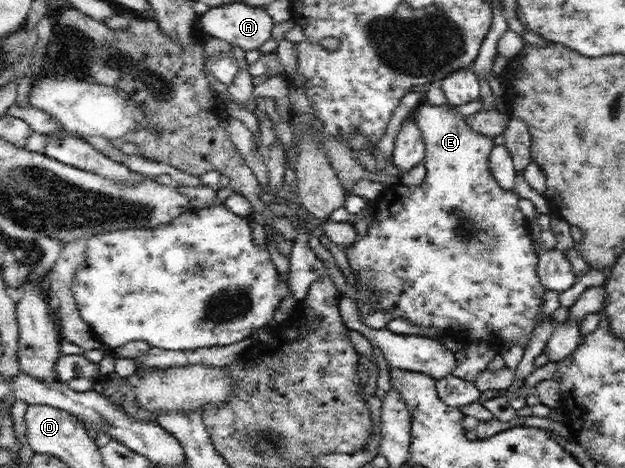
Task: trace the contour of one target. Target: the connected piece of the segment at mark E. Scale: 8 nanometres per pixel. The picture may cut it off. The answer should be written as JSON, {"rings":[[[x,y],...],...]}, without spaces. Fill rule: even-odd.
{"rings":[[[425,98],[420,103],[418,108],[415,108],[411,113],[411,118],[420,130],[426,145],[426,158],[424,160],[427,168],[427,175],[424,183],[418,189],[403,188],[403,194],[399,198],[392,201],[389,211],[391,213],[392,222],[380,220],[378,228],[370,228],[370,234],[366,238],[358,240],[356,244],[347,252],[351,272],[359,276],[358,283],[361,289],[358,288],[364,295],[369,297],[372,302],[377,302],[377,308],[390,308],[394,313],[395,318],[406,318],[408,321],[420,325],[422,327],[435,326],[438,329],[458,329],[467,330],[469,335],[469,342],[484,339],[488,342],[494,342],[494,338],[498,336],[502,342],[506,340],[519,339],[521,342],[527,342],[531,331],[535,328],[534,316],[538,314],[540,308],[540,300],[542,294],[547,290],[542,287],[540,279],[538,278],[537,266],[539,263],[539,254],[535,248],[535,240],[531,234],[527,219],[520,208],[521,198],[512,189],[504,189],[500,187],[500,183],[496,181],[491,169],[491,154],[496,148],[494,136],[480,133],[470,125],[468,118],[460,113],[461,108],[456,108],[450,105],[449,102],[445,104],[432,104],[429,99]],[[366,287],[373,287],[376,293],[369,293]]]}

